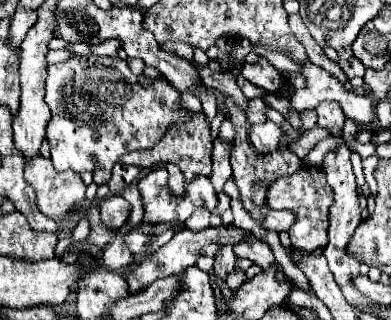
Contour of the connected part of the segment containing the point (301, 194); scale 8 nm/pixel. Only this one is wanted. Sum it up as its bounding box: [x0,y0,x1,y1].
[266,165,334,251]

